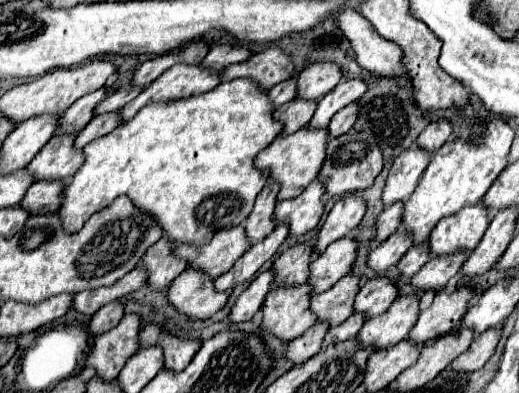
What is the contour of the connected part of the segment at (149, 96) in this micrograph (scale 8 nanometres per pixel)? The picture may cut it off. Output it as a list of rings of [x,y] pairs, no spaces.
[[[176,64],[166,70],[160,78],[156,78],[140,96],[128,102],[120,116],[128,122],[140,108],[156,100],[180,100],[190,98],[202,92],[208,92],[220,84],[220,72],[216,70],[202,70],[200,64]]]

